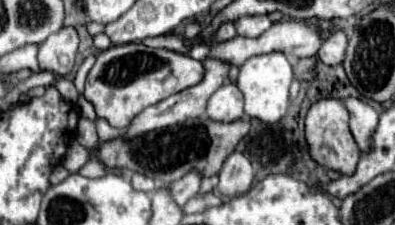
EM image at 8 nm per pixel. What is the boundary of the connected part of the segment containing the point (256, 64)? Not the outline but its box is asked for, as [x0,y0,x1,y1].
[236,52,294,124]

